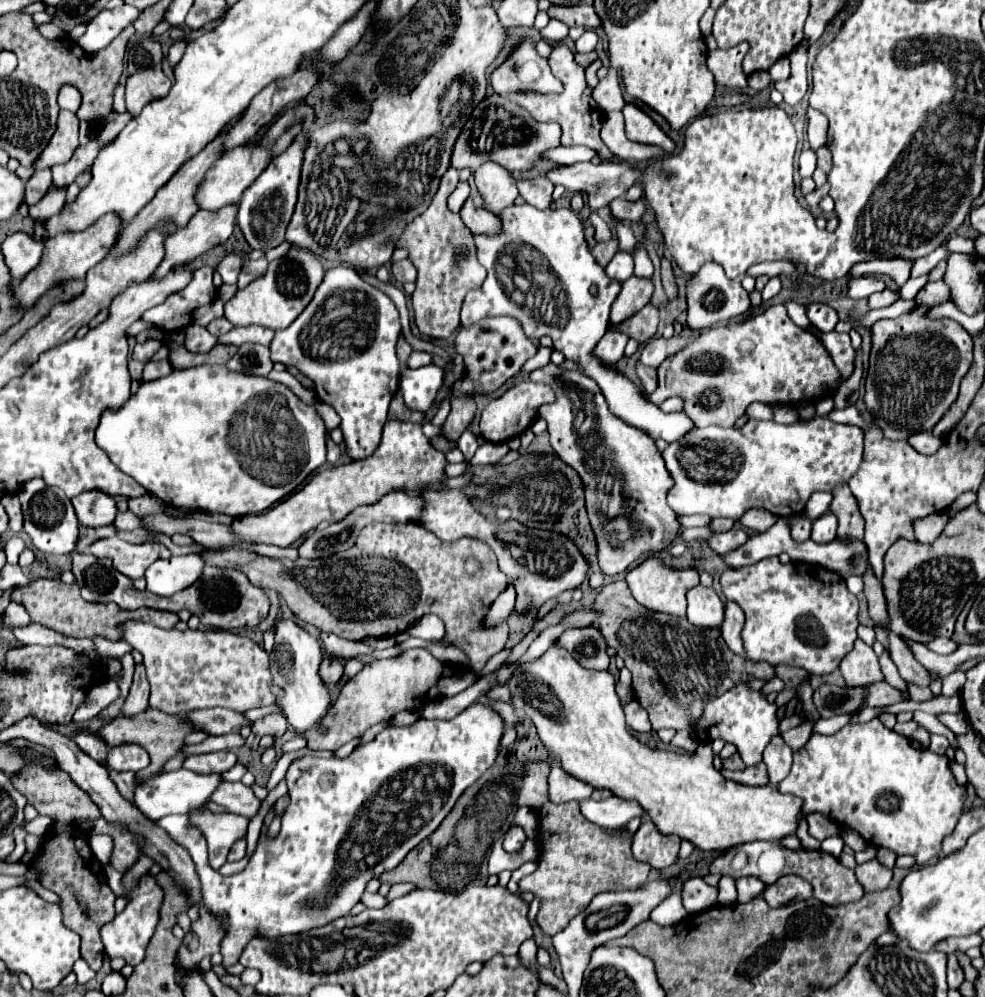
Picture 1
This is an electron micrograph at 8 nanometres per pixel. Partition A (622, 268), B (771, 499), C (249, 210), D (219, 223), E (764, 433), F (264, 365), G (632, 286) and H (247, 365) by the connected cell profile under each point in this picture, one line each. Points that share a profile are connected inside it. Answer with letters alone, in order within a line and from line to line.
A
B E
C
D
F H
G

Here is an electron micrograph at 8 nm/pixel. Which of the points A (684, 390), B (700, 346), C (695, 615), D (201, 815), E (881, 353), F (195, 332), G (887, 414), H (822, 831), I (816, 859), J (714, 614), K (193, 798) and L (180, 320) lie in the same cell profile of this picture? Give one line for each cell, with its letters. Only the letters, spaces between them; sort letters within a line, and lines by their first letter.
A B
C J
D
E G
F
H
I
K
L

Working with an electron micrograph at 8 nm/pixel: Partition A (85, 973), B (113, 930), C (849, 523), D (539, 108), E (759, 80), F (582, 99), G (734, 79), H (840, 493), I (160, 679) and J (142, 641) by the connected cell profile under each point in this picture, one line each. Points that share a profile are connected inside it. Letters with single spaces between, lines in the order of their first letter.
A
B
C H
D F
E
G
I J

